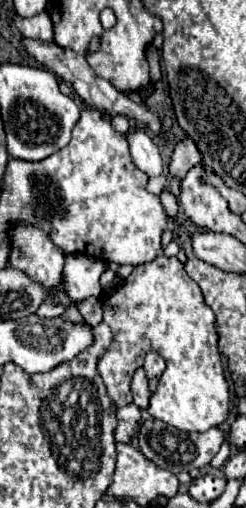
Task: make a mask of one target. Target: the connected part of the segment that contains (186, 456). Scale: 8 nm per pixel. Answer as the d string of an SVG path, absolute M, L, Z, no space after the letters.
M145 420L145 422L141 422L139 432L137 432L137 442L139 442L141 452L149 460L153 460L157 466L167 468L173 474L207 466L213 460L213 456L219 452L225 438L227 438L227 434L217 426L199 434L199 432L183 432L183 430L171 428L171 426L163 424L161 420Z

